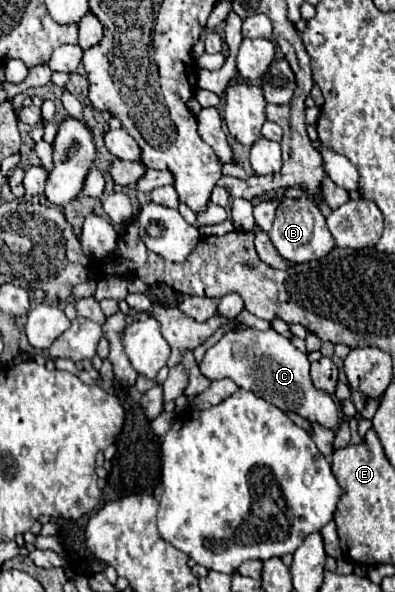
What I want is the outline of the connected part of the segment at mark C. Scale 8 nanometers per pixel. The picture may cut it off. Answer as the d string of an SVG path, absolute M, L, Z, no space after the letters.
M245 329L241 333L227 331L205 353L199 369L209 381L227 377L235 381L241 389L247 389L257 397L271 401L275 407L283 411L295 411L301 417L319 423L325 429L333 429L339 423L339 407L335 405L335 401L311 383L307 357L301 351L297 351L291 345L291 341L279 335L275 329L269 331Z

